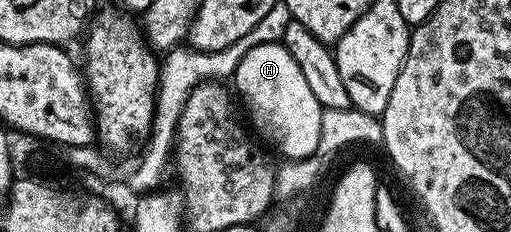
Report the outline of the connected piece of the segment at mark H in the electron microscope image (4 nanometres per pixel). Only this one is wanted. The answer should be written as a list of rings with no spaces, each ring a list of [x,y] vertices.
[[[267,42],[253,47],[237,63],[233,82],[234,92],[241,105],[243,100],[242,108],[250,128],[256,134],[263,133],[264,142],[272,141],[284,153],[283,157],[292,162],[305,160],[317,151],[325,109],[317,95],[313,95],[305,75],[301,75],[297,59],[289,55],[283,44]]]

